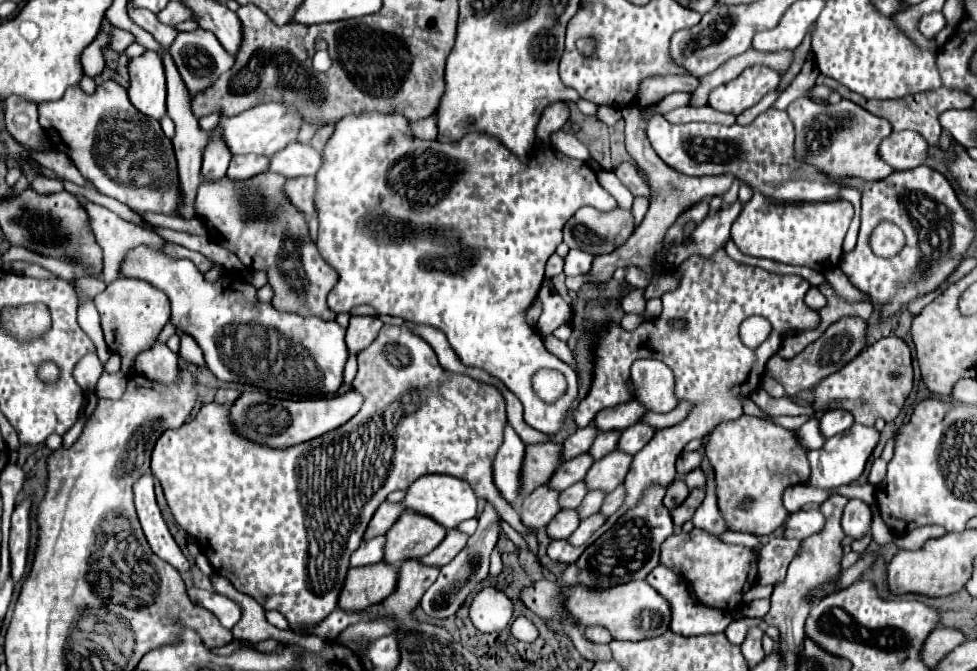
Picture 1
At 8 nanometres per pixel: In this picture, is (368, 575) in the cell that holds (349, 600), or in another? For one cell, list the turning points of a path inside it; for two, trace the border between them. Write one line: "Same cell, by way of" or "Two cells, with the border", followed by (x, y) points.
Same cell, by way of (358, 588)

